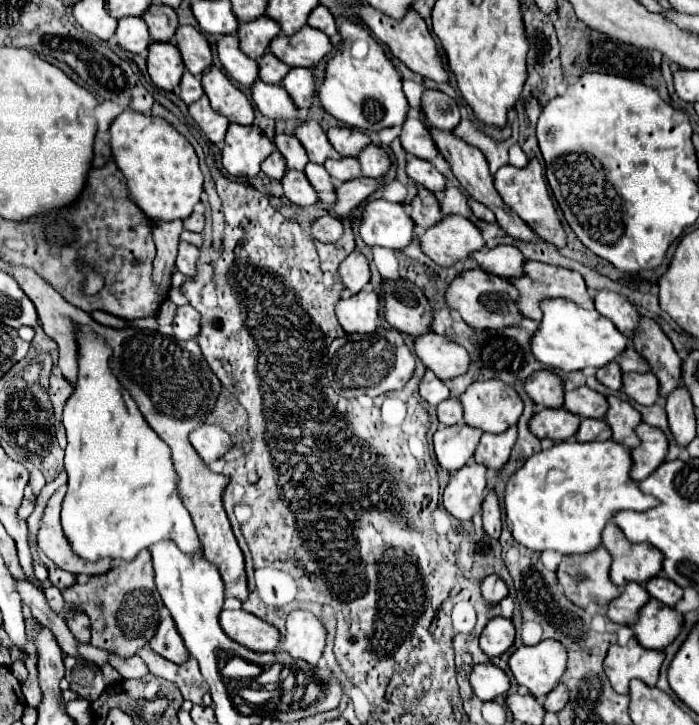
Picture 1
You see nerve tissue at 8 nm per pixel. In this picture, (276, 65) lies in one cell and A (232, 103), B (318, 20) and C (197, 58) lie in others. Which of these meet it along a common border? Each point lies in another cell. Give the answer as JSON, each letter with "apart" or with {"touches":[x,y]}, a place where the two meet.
{"A":"apart","B":"apart","C":"apart"}

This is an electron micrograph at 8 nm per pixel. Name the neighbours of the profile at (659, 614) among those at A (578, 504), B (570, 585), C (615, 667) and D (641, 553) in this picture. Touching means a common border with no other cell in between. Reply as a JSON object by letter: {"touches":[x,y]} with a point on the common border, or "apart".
{"A":"apart","B":"apart","C":{"touches":[644,646]},"D":"apart"}

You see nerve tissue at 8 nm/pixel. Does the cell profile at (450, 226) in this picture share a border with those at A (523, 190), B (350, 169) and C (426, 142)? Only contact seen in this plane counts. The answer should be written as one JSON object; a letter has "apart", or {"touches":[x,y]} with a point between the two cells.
{"A":"apart","B":"apart","C":"apart"}

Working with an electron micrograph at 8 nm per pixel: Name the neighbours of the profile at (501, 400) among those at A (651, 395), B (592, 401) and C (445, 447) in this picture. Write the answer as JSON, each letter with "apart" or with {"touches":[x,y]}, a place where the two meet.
{"A":"apart","B":"apart","C":{"touches":[472,426]}}

